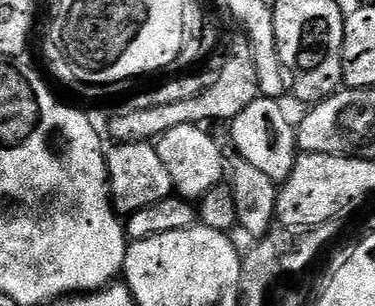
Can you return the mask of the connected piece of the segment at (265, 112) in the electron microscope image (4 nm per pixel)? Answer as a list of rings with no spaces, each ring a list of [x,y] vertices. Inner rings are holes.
[[[260,97],[252,101],[252,105],[244,109],[244,113],[231,119],[228,124],[230,139],[234,142],[233,150],[236,154],[244,157],[248,165],[256,165],[260,173],[276,181],[285,181],[290,176],[294,168],[294,160],[300,154],[295,124],[292,119],[290,123],[289,117],[282,112],[282,105],[277,99]]]

